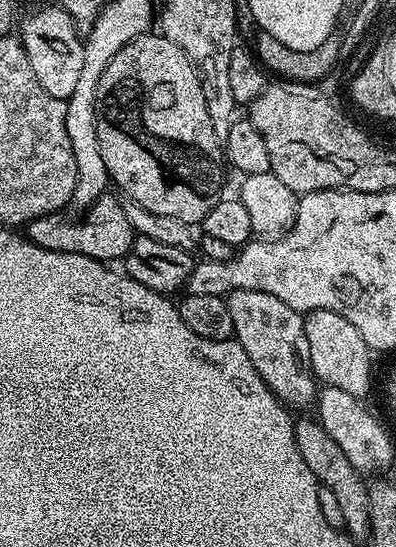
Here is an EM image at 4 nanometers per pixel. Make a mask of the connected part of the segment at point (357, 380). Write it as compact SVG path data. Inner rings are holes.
M328 309L307 311L304 315L304 333L308 337L308 353L315 379L325 386L344 389L359 397L366 397L370 391L370 346L360 337L356 325L340 313L332 313Z

